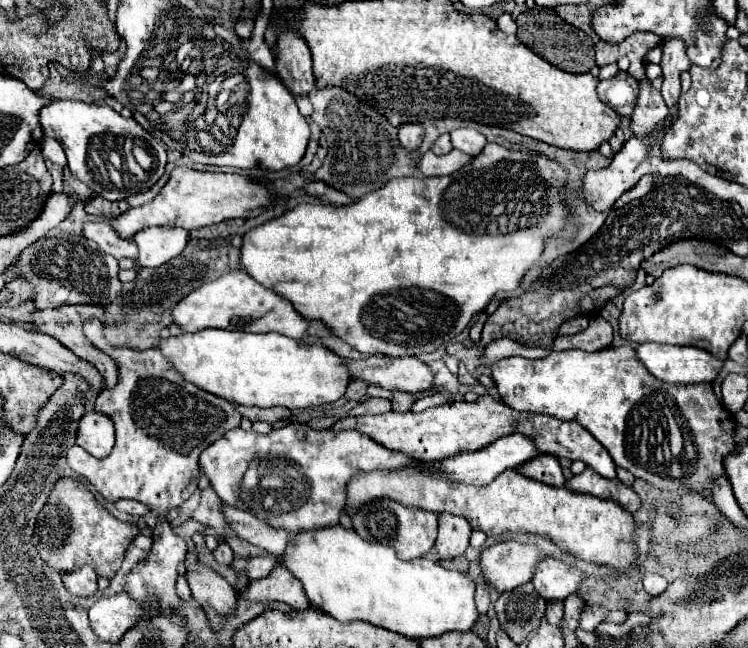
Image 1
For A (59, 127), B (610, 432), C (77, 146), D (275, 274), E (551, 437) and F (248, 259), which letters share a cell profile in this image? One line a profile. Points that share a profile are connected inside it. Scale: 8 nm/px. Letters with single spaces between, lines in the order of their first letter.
A C
B
D F
E

